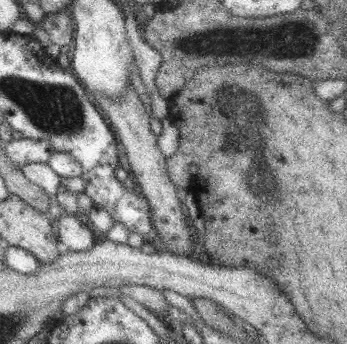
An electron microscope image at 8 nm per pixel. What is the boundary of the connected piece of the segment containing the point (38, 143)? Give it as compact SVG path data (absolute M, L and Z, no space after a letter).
M12 139L2 144L2 148L5 155L18 166L29 162L47 163L54 151L53 144L46 139Z

